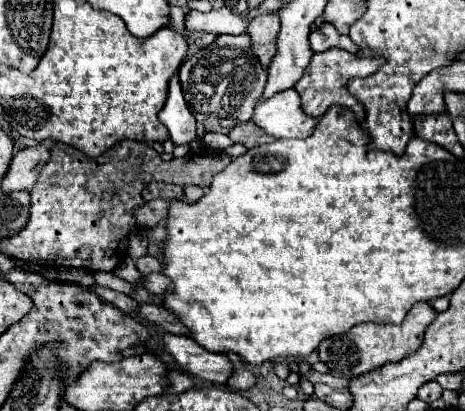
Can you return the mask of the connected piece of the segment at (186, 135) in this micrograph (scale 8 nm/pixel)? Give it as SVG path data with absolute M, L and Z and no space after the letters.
M174 74L170 78L170 88L168 88L168 98L164 108L158 114L160 122L168 128L170 140L180 146L180 144L190 144L196 138L196 120L186 106L182 88L180 88L180 78Z

